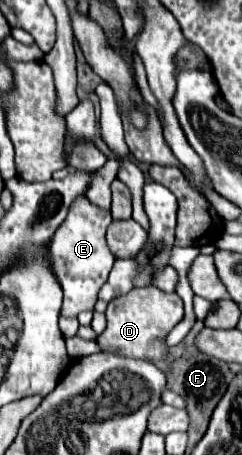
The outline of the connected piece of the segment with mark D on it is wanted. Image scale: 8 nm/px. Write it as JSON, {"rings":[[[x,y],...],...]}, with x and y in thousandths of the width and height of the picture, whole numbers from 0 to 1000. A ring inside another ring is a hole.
{"rings":[[[587,633],[479,655],[438,677],[446,716],[405,738],[405,756],[430,774],[479,774],[587,791],[678,791],[686,756],[669,743],[760,699],[760,668],[736,646],[686,646],[653,633]]]}

